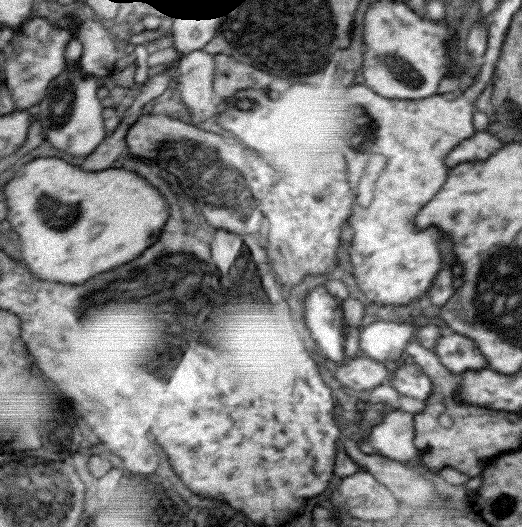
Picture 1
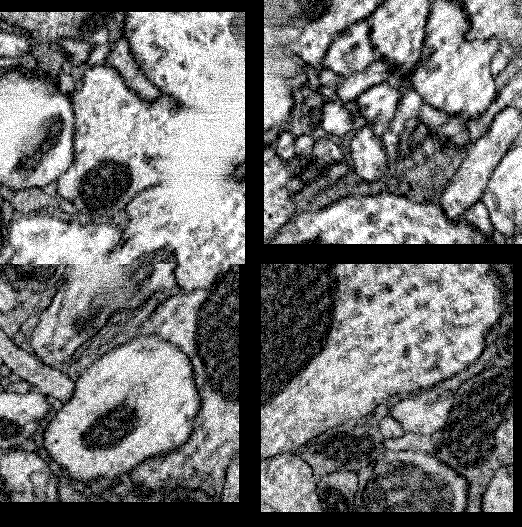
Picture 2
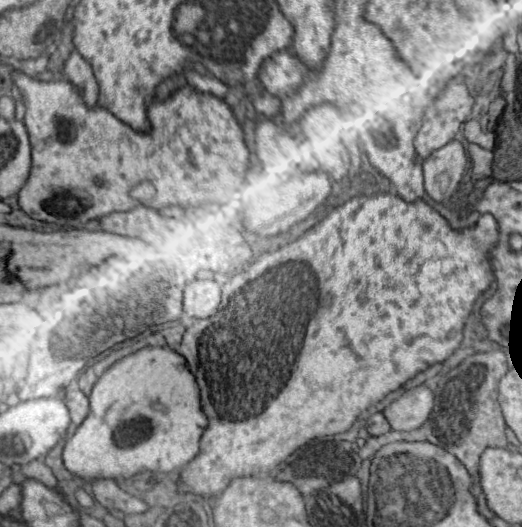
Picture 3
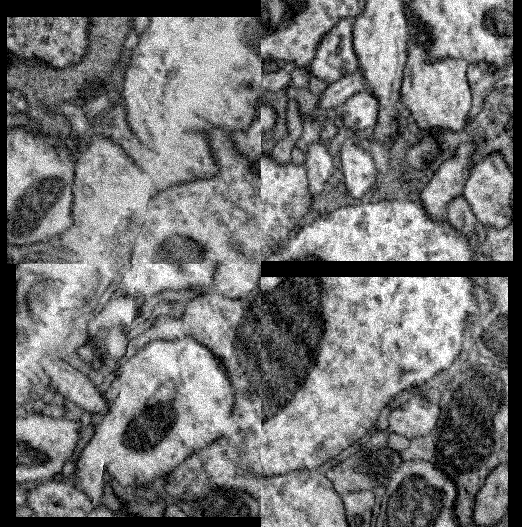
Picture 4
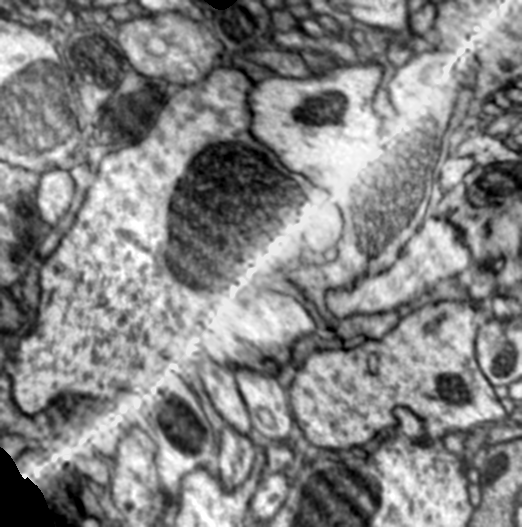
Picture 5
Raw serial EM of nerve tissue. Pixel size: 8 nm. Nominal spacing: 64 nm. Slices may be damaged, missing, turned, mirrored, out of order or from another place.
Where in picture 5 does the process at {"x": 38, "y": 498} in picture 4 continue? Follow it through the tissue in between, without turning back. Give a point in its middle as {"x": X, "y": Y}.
{"x": 380, "y": 6}

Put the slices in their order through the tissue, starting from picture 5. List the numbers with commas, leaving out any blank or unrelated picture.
5, 3, 1, 2, 4

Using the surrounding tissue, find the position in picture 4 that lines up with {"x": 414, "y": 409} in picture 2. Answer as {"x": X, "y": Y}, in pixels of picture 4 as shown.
{"x": 413, "y": 412}

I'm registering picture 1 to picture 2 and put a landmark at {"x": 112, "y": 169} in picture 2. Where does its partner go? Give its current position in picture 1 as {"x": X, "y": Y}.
{"x": 368, "y": 130}

